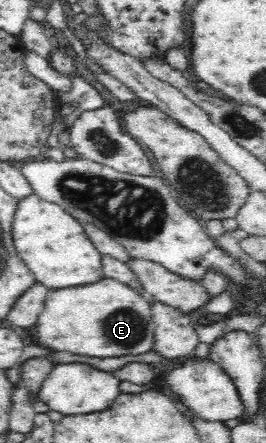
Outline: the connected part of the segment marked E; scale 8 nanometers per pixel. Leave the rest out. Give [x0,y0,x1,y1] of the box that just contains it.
[35,279,155,357]

